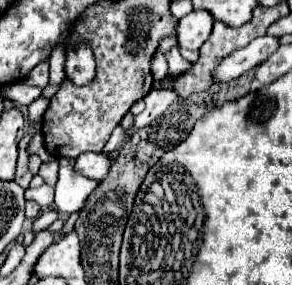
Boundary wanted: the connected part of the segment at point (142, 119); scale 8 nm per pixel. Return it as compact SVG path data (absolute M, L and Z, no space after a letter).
M153 89L153 91L145 97L145 105L147 105L145 111L135 117L135 129L127 131L127 139L129 139L137 129L141 129L141 127L149 125L153 119L157 119L157 115L163 115L165 109L167 109L177 97L179 97L179 95L177 95L175 91L171 91L171 89Z

